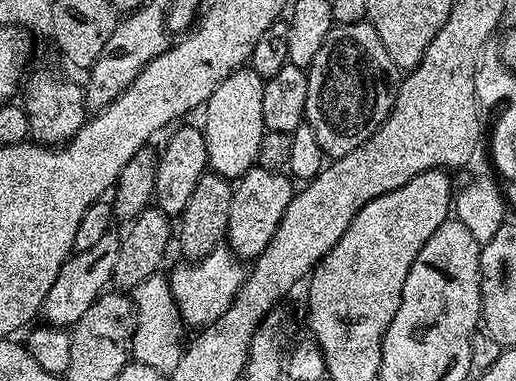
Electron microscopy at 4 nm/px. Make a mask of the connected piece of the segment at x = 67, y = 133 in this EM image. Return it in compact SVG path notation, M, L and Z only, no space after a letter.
M32 67L25 76L27 97L21 100L27 109L30 139L37 144L62 146L72 140L83 129L89 116L85 111L85 88L82 83L70 80L63 72L55 68Z

